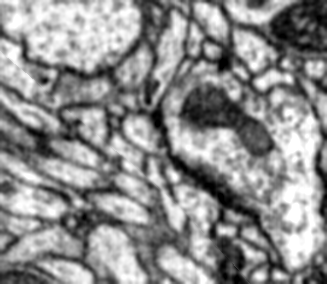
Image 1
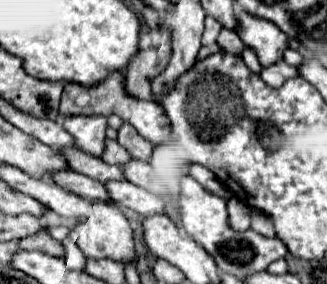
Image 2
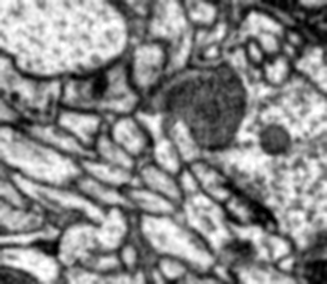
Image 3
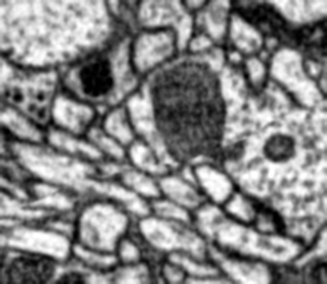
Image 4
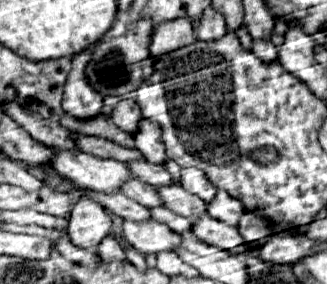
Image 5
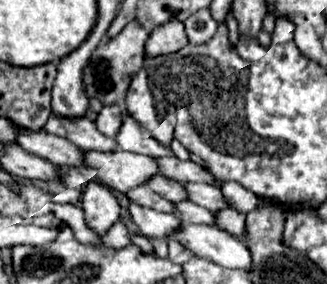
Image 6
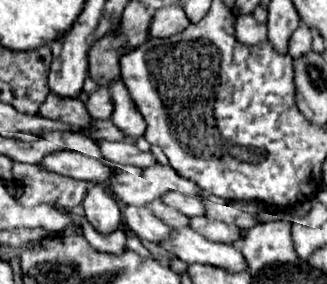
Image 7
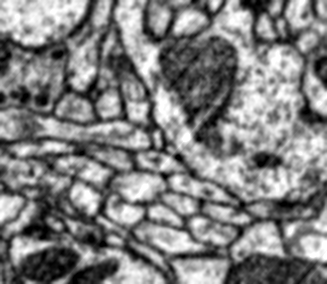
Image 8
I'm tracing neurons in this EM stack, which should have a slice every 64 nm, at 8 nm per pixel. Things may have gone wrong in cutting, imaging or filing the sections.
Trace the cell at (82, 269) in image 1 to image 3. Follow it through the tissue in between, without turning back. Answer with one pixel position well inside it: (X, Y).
(41, 265)

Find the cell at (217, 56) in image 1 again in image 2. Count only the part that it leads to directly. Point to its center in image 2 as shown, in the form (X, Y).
(230, 42)

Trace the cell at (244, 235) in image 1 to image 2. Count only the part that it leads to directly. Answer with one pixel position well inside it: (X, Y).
(260, 223)

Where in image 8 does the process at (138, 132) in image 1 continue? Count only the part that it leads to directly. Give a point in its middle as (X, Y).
(109, 106)

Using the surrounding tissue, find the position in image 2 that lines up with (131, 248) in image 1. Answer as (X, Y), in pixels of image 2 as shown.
(129, 232)

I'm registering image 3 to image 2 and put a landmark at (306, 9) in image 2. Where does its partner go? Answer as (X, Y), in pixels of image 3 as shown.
(309, 9)

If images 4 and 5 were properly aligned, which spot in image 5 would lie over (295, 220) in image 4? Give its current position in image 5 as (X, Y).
(283, 225)

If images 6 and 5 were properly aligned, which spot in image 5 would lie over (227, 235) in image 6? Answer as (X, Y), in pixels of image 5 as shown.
(214, 244)

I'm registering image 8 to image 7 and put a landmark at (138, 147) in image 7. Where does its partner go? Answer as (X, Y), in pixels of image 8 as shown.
(154, 150)

